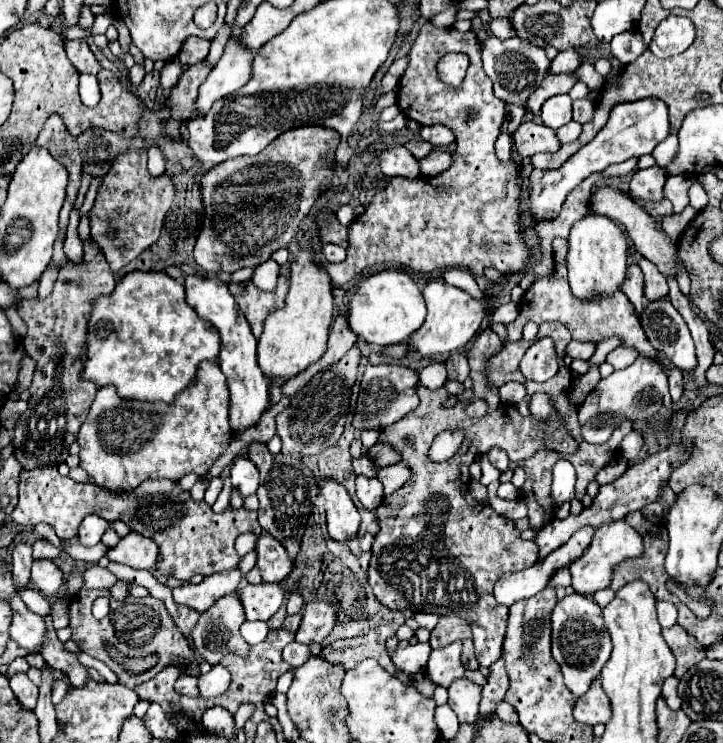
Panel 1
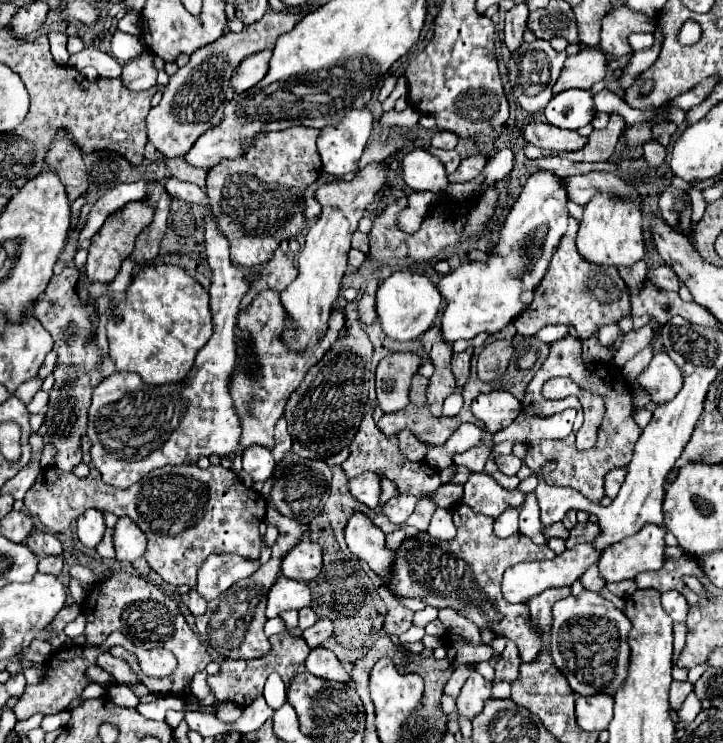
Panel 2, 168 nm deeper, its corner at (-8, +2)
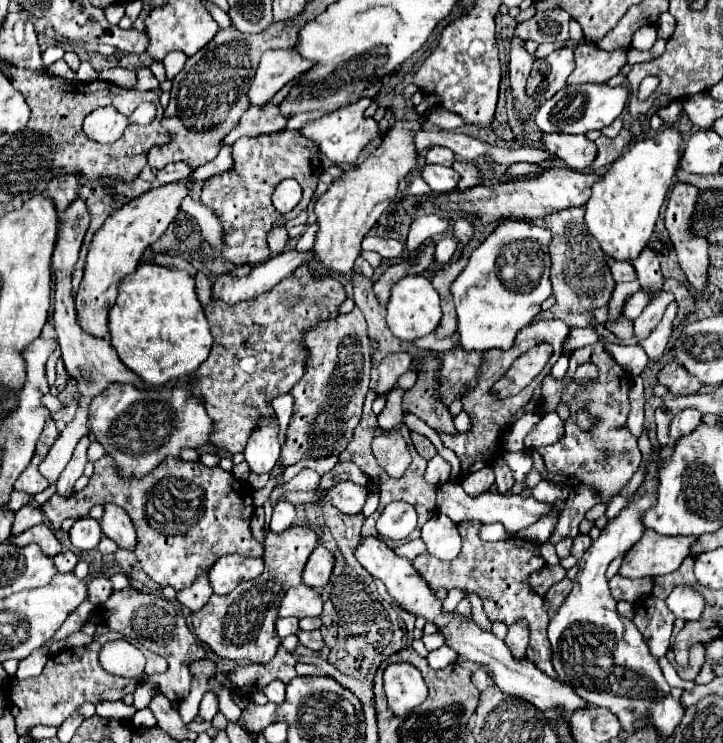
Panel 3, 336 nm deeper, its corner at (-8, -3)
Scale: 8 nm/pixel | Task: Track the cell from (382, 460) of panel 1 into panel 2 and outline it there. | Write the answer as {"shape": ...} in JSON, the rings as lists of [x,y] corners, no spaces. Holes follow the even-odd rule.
{"shape":[[[402,430],[398,434],[400,440],[400,452],[406,454],[410,460],[424,460],[426,452],[428,452],[428,444],[420,442],[410,430]]]}

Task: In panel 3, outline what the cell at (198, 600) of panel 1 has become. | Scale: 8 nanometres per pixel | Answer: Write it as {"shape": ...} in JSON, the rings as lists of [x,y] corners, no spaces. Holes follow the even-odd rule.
{"shape":[[[226,555],[214,563],[214,567],[208,571],[210,587],[216,595],[230,593],[238,583],[256,579],[264,569],[262,559],[252,557],[240,557],[240,555]]]}

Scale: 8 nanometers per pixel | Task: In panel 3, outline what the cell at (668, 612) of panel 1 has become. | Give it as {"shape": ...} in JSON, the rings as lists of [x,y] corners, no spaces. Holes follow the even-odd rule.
{"shape":[[[676,587],[672,595],[666,599],[666,605],[674,613],[674,617],[684,619],[684,621],[700,619],[704,611],[702,595],[698,591],[692,591],[690,587]]]}

